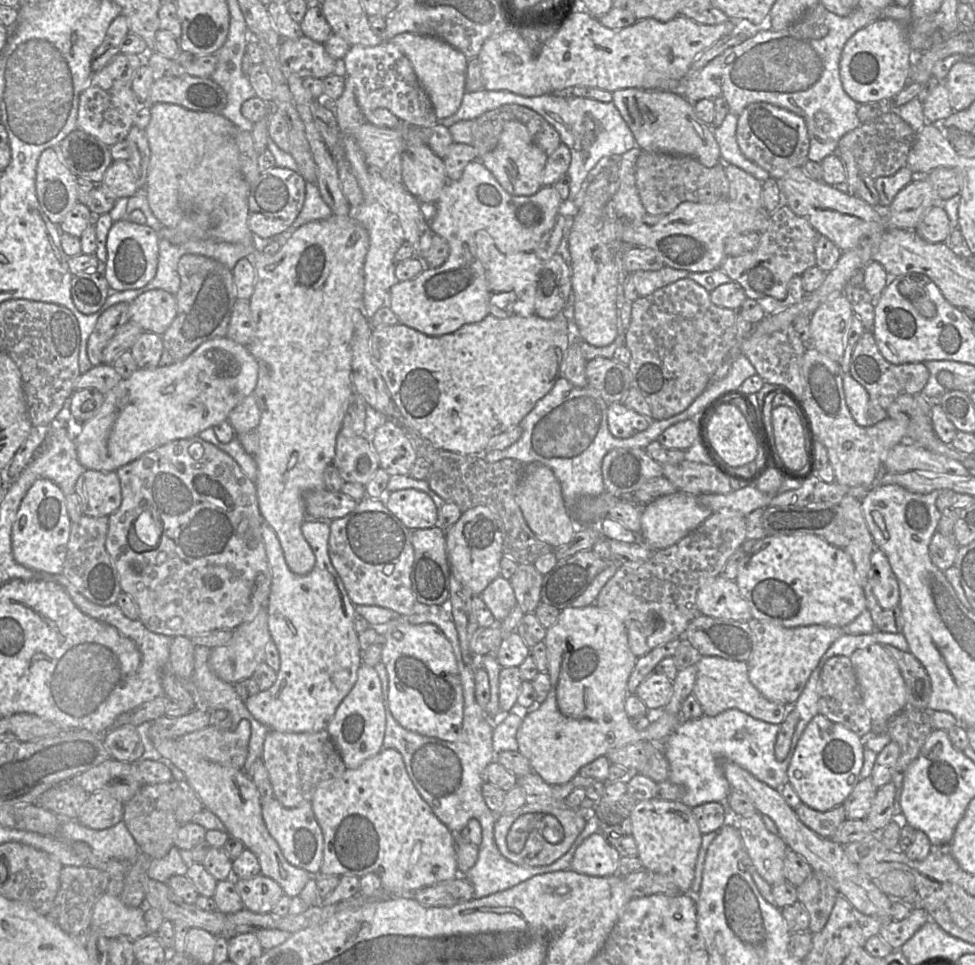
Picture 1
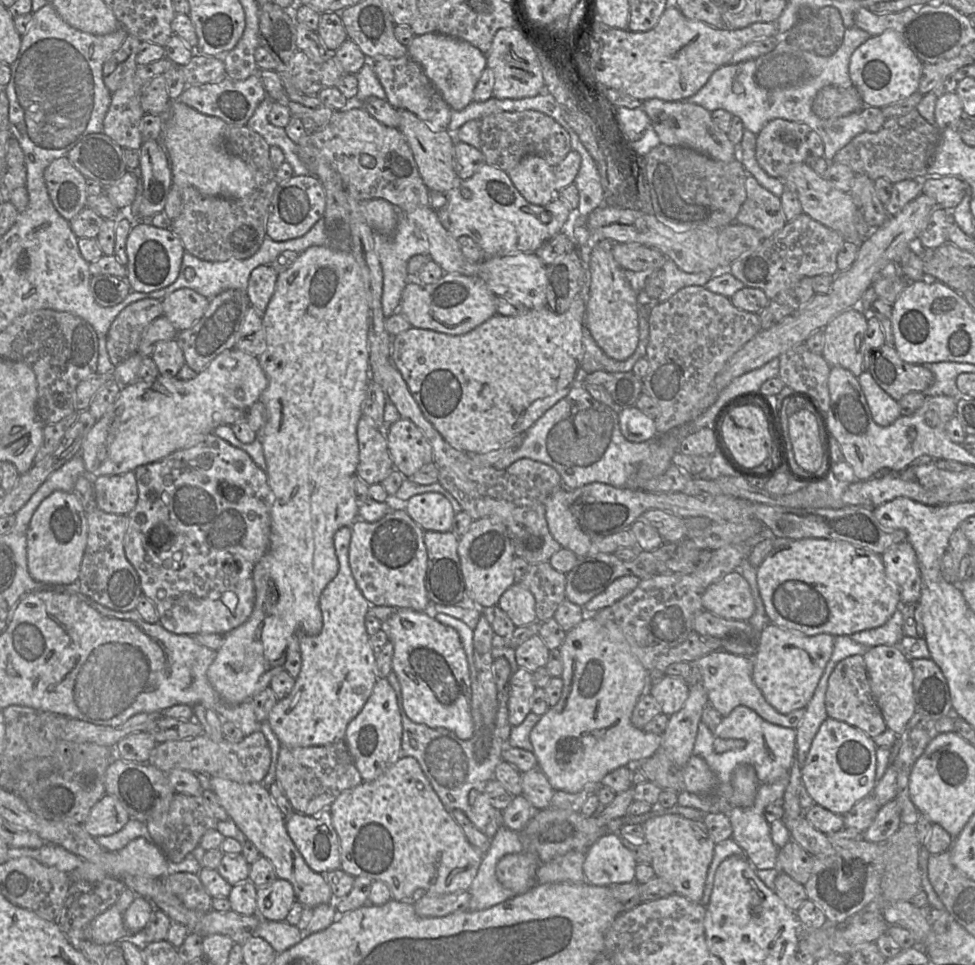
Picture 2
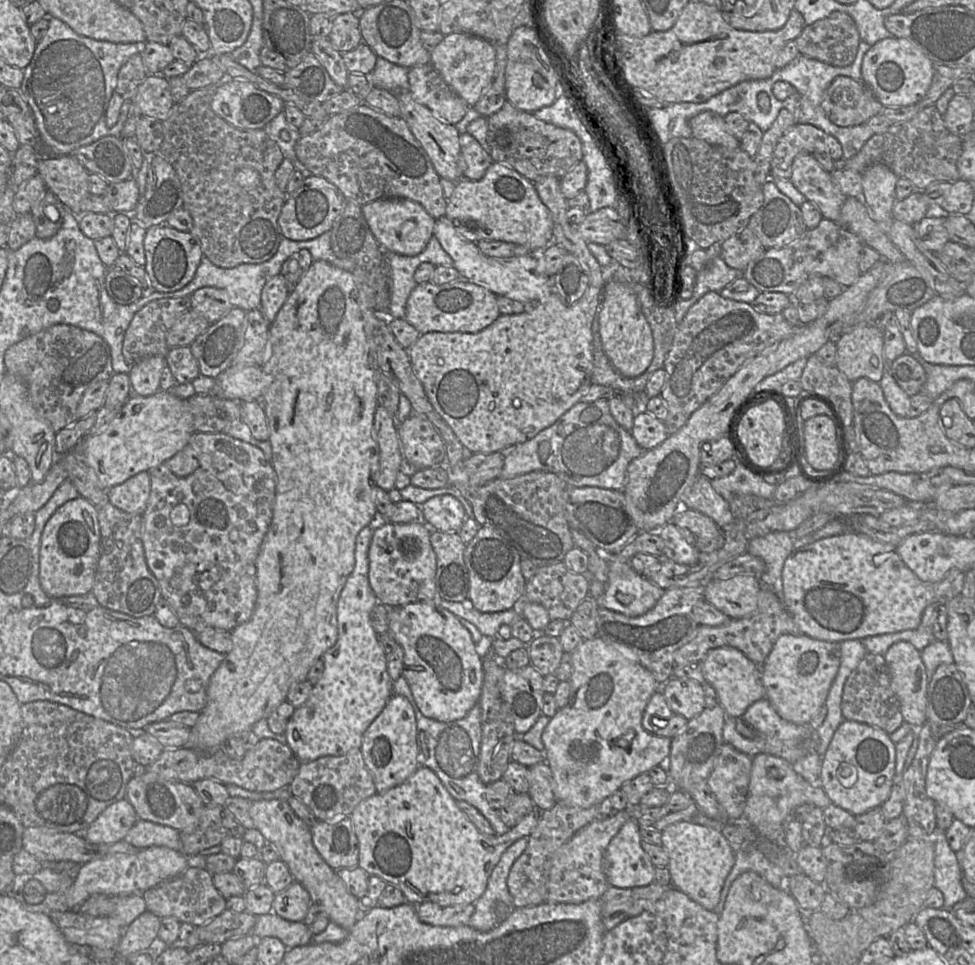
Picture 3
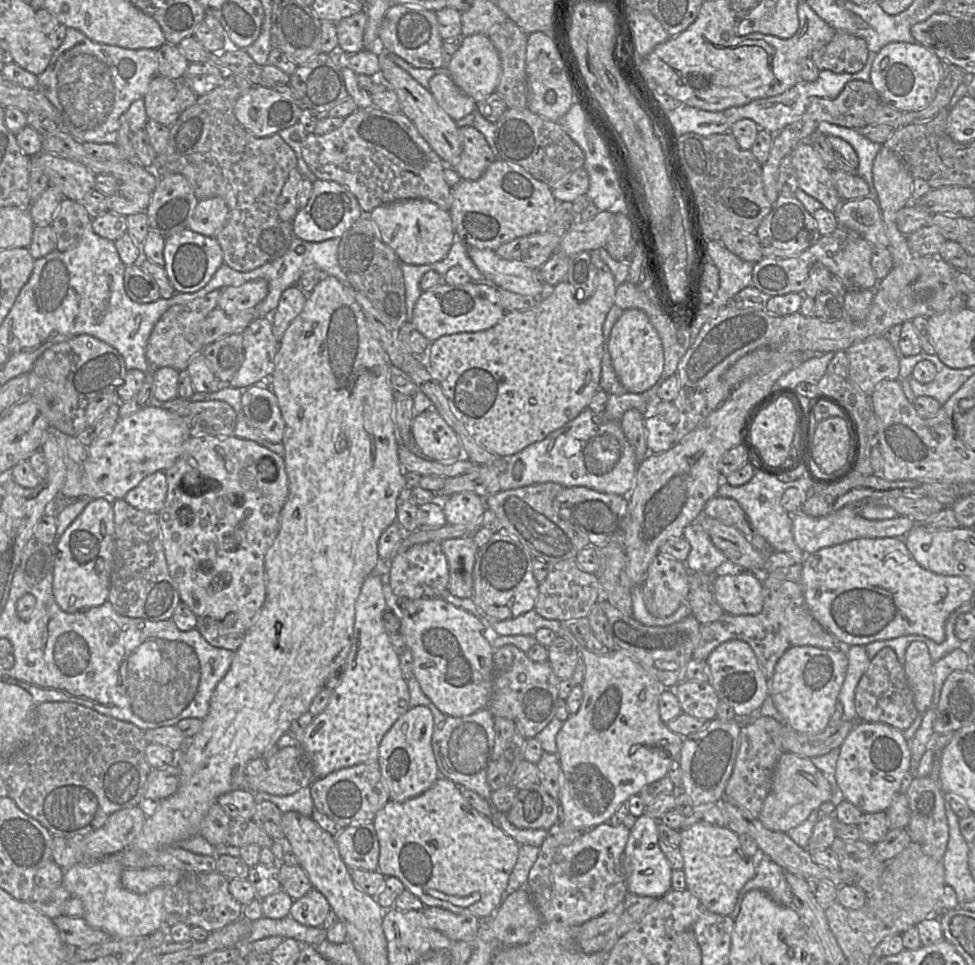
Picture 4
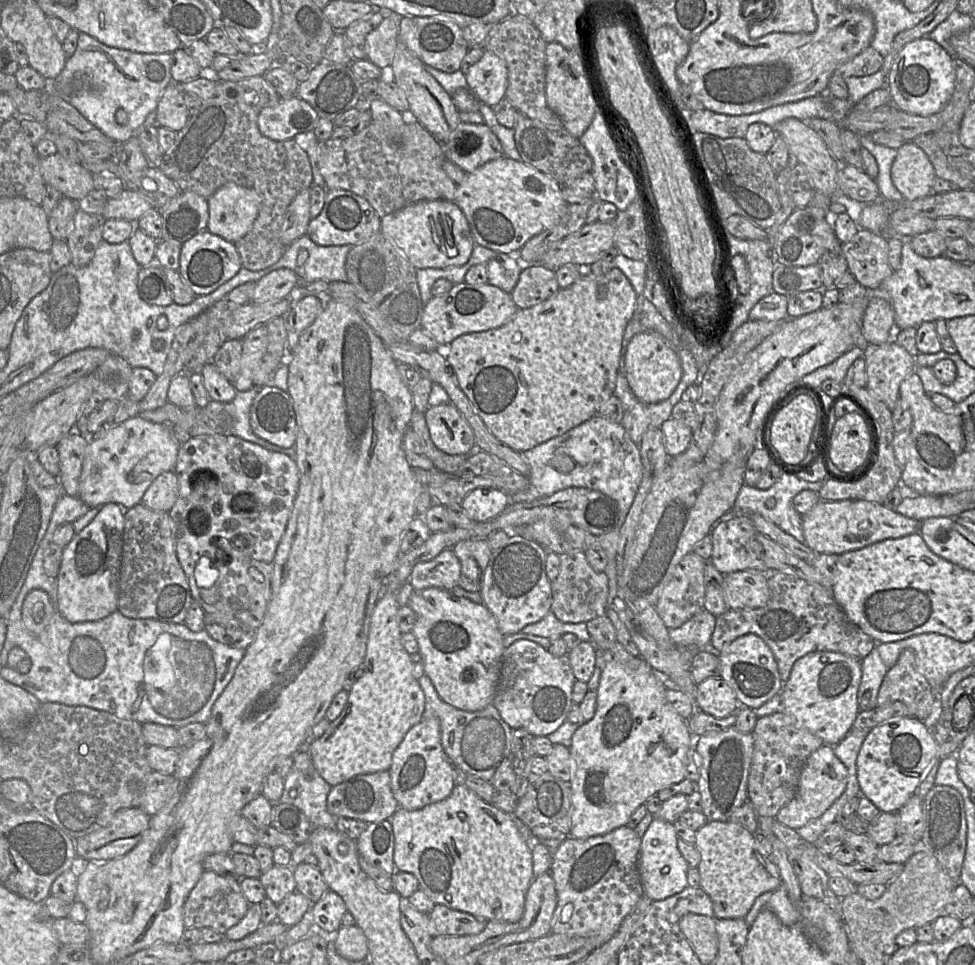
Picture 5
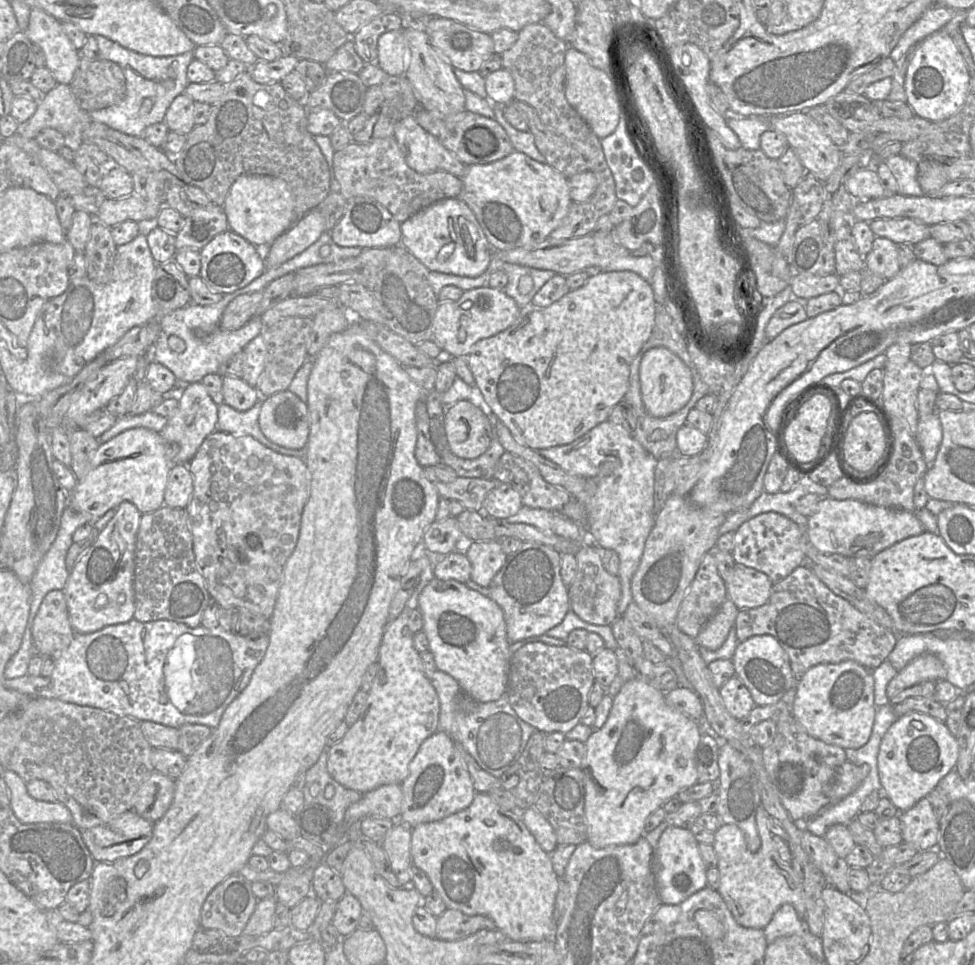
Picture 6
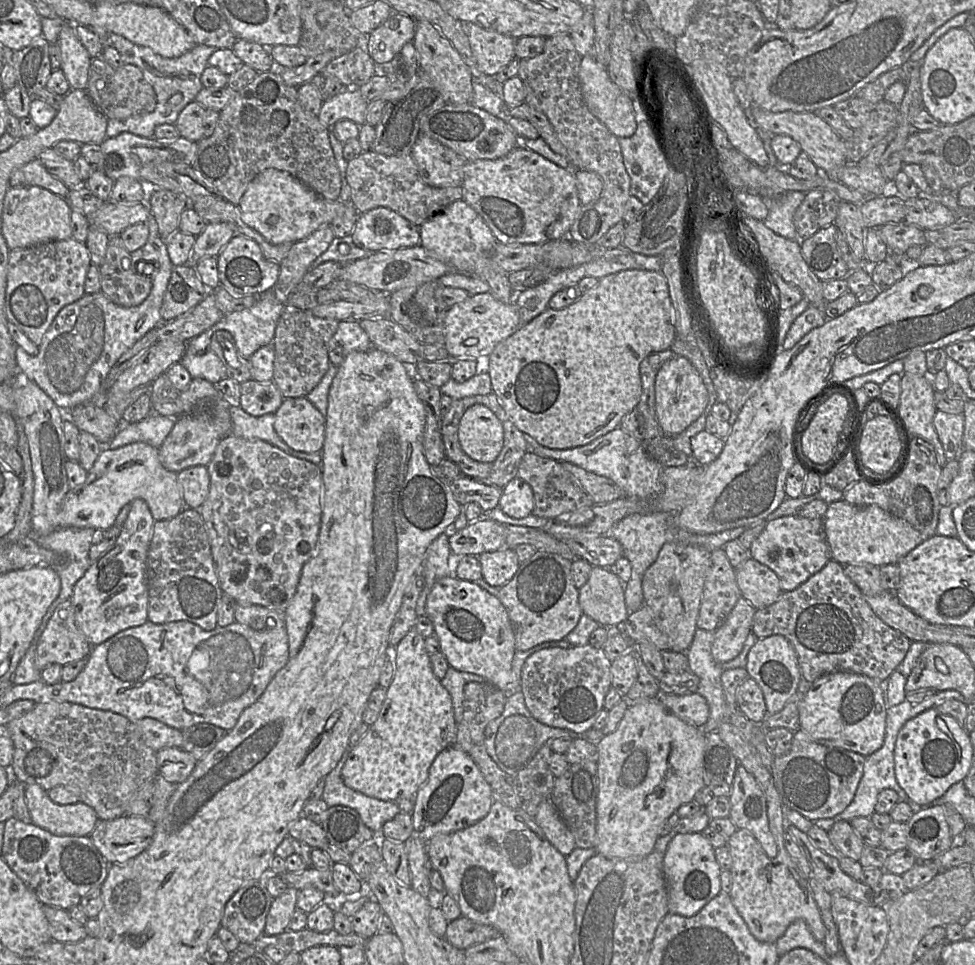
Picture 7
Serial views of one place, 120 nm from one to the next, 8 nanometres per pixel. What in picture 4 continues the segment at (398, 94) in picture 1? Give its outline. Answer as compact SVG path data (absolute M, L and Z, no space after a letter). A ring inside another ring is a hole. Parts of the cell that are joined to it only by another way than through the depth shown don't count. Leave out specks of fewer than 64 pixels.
M434 75L429 81L428 90L454 121L469 115L477 108L477 103L462 92L449 75Z

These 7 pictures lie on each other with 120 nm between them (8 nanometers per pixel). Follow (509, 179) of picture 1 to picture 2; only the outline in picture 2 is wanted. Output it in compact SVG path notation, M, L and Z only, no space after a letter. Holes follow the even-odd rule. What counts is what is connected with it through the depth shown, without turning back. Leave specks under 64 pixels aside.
M525 156L507 174L531 204L545 206L556 198L554 167L539 156Z

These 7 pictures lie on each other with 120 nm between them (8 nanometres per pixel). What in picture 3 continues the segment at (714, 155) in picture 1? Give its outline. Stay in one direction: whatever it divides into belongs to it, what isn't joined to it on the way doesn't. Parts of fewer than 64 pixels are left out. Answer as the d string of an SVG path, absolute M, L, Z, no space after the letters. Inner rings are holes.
M704 111L690 119L692 137L730 150L740 148L739 140L728 130L725 120L712 111Z

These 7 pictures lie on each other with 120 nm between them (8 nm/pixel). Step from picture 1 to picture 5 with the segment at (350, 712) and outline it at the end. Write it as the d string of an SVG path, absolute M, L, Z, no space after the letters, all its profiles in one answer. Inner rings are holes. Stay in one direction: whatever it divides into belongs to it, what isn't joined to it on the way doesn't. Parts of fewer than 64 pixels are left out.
M436 717L422 718L410 728L393 752L388 772L398 808L419 810L451 794L456 785L456 769L443 750L439 720Z

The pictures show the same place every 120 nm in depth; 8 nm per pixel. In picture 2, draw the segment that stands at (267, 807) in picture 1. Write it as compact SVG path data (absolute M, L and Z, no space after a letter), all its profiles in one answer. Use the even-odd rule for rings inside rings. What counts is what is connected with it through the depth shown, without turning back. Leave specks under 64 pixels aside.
M295 811L286 817L286 829L308 866L325 873L341 866L339 837L328 812L304 815Z

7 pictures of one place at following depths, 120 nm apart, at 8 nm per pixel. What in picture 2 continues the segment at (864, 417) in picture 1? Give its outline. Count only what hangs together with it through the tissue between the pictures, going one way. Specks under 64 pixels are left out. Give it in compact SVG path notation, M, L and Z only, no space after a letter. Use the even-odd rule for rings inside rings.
M868 371L857 378L877 425L889 426L901 416L898 401L886 393Z

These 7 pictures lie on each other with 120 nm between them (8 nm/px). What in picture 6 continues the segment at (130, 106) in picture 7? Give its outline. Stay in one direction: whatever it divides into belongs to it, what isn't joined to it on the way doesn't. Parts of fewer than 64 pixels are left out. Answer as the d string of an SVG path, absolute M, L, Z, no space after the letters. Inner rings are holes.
M81 58L68 85L79 106L87 112L118 105L126 95L122 69L108 60Z

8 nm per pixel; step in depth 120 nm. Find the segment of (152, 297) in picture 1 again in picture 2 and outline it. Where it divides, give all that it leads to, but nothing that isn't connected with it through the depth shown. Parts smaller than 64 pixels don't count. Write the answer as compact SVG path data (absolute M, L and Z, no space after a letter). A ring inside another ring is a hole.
M181 288L162 299L163 316L178 330L191 328L204 315L210 299L198 292Z

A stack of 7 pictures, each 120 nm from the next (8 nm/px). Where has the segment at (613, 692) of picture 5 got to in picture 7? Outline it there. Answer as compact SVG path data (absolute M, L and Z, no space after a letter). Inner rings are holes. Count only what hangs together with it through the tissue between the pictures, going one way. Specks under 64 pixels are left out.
M643 699L631 702L624 713L617 729L610 733L603 735L596 743L597 747L597 765L599 777L599 789L596 801L596 834L597 834L597 853L609 859L639 859L655 849L655 842L659 837L659 830L663 822L674 812L677 808L686 803L693 801L695 794L704 787L703 777L703 758L705 752L705 735L698 727L678 718L670 712L657 699Z

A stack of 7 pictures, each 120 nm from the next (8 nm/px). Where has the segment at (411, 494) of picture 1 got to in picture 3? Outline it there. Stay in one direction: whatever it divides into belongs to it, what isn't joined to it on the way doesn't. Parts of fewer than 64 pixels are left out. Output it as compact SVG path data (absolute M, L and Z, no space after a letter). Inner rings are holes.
M438 495L420 505L421 520L439 532L459 532L466 518L465 509L454 496Z

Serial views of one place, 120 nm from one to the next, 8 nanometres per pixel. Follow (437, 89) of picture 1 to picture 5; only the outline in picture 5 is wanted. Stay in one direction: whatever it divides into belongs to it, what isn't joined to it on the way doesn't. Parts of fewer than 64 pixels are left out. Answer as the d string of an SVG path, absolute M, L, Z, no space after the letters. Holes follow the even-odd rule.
M484 49L482 57L474 64L463 67L467 89L478 101L492 107L505 99L508 70L504 60Z

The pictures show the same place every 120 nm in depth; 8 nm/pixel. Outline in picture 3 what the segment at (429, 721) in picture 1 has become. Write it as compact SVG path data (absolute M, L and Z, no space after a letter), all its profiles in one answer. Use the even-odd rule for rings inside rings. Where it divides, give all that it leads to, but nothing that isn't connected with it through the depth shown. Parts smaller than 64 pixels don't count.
M431 602L394 607L387 613L388 627L404 650L402 676L418 709L439 722L464 718L479 702L483 684L482 657L470 632L455 614Z

